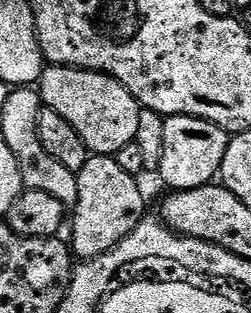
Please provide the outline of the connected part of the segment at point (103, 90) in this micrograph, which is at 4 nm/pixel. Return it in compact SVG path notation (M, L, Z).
M47 66L40 80L40 94L45 106L50 107L84 141L90 155L108 155L114 157L120 149L135 142L140 129L140 113L136 97L120 81L98 71L82 71L78 67Z

